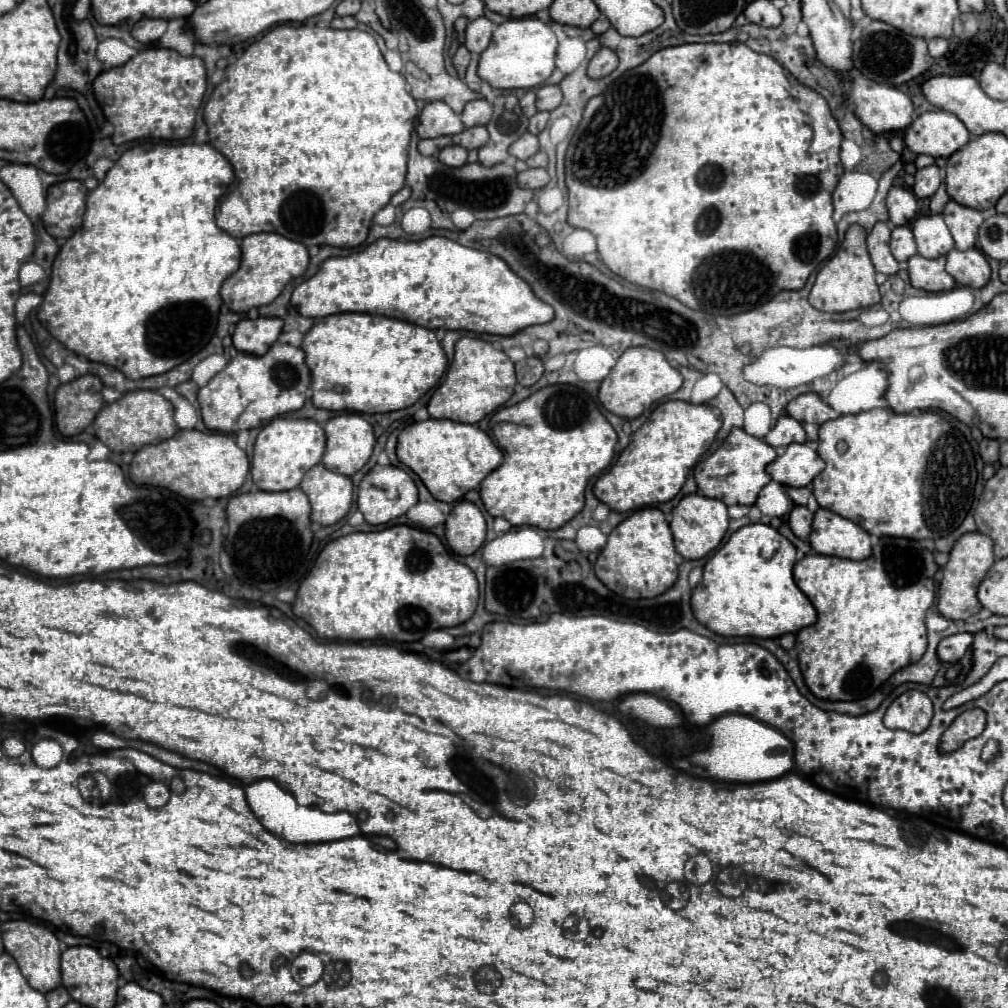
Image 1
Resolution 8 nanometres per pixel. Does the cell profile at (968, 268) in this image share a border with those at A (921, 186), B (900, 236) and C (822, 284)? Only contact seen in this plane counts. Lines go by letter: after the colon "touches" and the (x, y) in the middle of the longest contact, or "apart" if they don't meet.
A: apart
B: apart
C: apart

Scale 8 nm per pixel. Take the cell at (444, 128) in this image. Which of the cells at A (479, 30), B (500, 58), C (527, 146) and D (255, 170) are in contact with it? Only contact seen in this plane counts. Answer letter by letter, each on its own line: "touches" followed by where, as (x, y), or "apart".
A: apart
B: apart
C: apart
D: touches (416, 123)

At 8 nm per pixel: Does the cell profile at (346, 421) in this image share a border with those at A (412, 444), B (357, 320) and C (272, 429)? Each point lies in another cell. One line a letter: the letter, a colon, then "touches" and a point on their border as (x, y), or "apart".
A: apart
B: touches (351, 412)
C: touches (325, 443)

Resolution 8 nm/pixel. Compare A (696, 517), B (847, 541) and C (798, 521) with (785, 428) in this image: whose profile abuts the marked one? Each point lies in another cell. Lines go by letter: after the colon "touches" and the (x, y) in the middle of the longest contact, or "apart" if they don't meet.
A: apart
B: apart
C: apart

